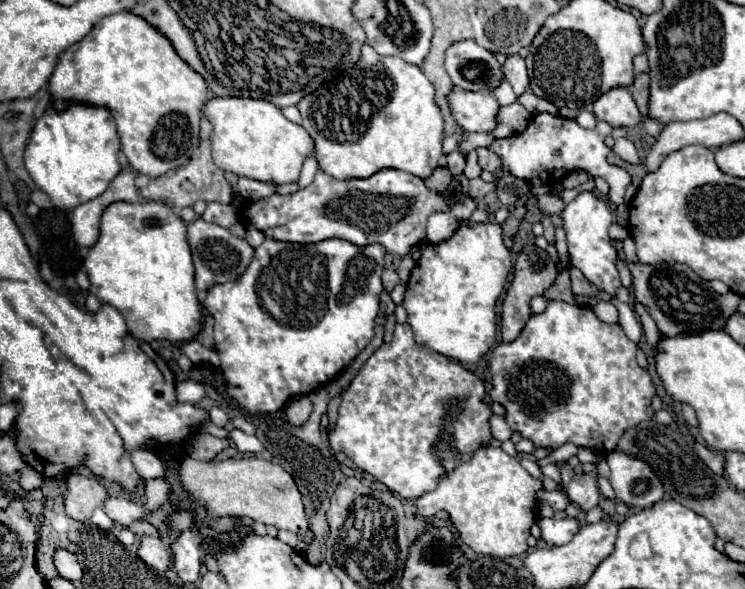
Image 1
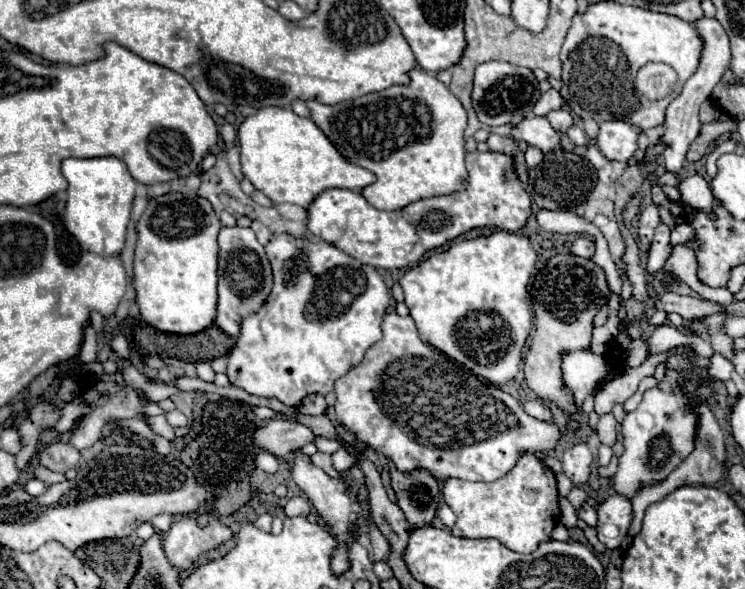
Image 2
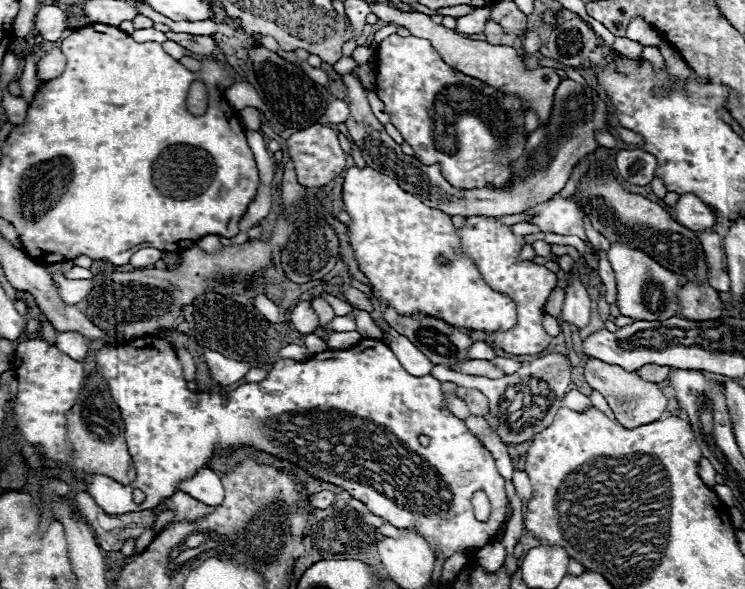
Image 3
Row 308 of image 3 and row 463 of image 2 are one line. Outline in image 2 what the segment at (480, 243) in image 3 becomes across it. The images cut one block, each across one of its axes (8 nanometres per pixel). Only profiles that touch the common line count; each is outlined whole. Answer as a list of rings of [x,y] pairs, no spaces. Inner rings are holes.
[[[524,454],[518,464],[496,482],[468,482],[460,478],[448,478],[442,488],[444,502],[454,510],[456,524],[454,536],[462,538],[496,538],[506,548],[528,554],[542,542],[552,540],[550,532],[560,518],[558,490],[552,470],[536,458],[536,454]]]

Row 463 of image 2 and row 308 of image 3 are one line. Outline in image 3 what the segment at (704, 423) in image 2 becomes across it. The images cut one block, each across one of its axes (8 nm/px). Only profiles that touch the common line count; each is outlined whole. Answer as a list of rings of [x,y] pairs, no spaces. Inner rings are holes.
[[[686,282],[680,292],[682,316],[686,320],[714,320],[722,316],[724,302],[718,296],[718,290],[708,286],[708,282]]]

